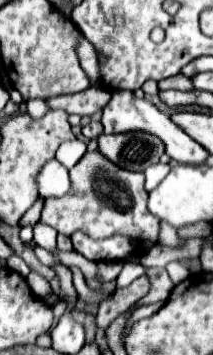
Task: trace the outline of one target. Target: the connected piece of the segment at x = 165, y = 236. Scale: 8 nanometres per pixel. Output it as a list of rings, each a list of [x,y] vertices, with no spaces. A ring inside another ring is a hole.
[[[161,221],[161,231],[159,231],[159,243],[165,243],[165,245],[171,245],[171,247],[179,247],[179,235],[177,235],[177,229],[175,227],[169,227],[169,223]]]

